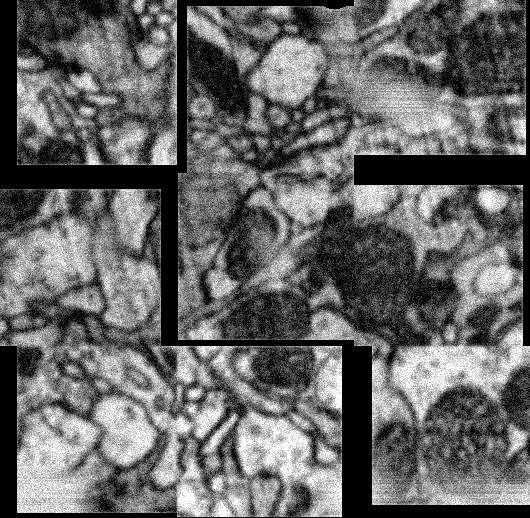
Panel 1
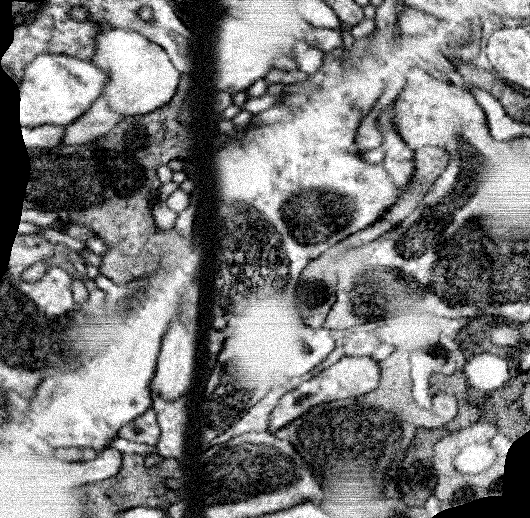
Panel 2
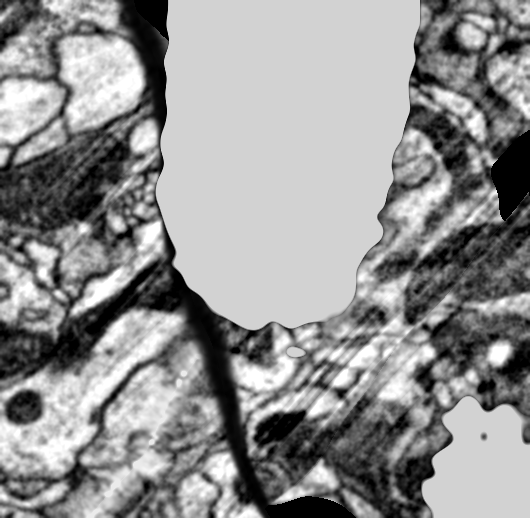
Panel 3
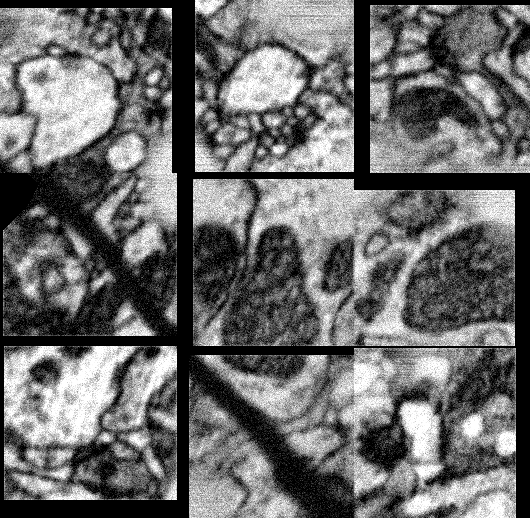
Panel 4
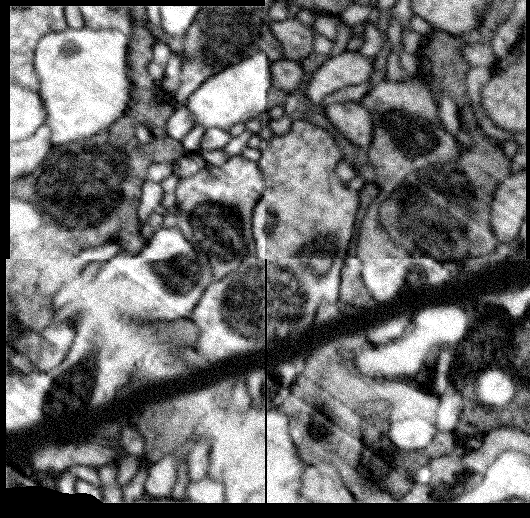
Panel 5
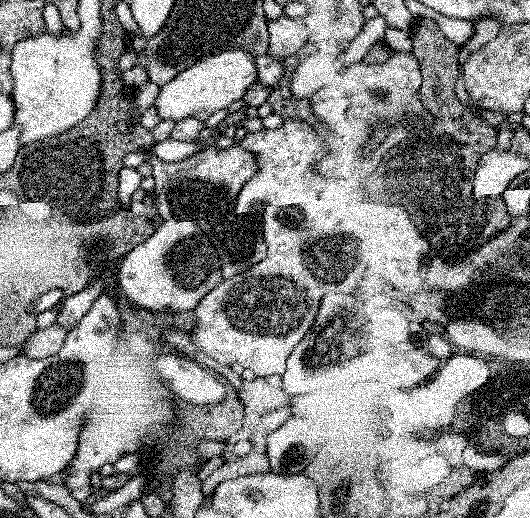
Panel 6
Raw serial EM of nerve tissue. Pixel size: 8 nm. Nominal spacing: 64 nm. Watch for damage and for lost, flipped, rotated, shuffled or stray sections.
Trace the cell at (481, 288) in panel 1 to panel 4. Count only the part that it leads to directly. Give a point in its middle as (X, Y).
(420, 504)

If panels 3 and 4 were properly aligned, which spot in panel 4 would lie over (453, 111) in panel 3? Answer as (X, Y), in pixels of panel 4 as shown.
(481, 94)

